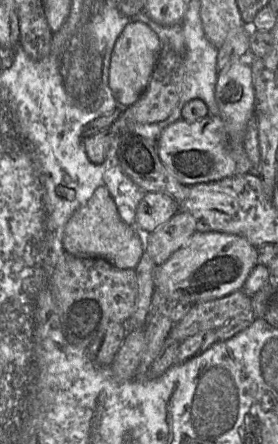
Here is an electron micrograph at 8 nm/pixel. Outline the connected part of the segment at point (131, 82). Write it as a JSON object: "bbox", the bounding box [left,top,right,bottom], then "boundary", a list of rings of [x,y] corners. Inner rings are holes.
{"bbox":[109,23,161,107],"boundary":[[[128,23],[118,37],[111,57],[109,85],[121,107],[133,105],[147,88],[161,51],[157,34],[145,23]]]}

